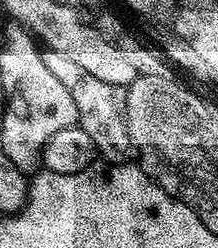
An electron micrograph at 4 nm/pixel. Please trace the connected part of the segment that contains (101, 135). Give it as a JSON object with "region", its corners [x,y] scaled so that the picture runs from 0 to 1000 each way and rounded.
{"region":[[[294,238],[284,262],[294,286],[271,290],[275,323],[321,359],[321,391],[339,391],[339,423],[358,468],[358,508],[413,552],[431,552],[431,577],[463,629],[477,625],[518,661],[546,665],[573,653],[583,609],[606,593],[606,556],[587,548],[587,444],[578,407],[587,371],[541,343],[505,343],[427,298],[367,286],[358,262],[312,238]]]}

